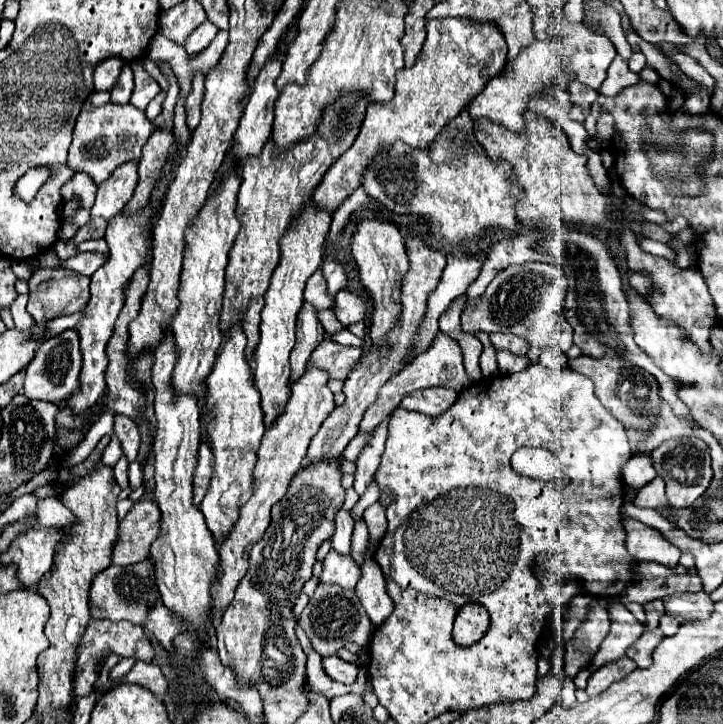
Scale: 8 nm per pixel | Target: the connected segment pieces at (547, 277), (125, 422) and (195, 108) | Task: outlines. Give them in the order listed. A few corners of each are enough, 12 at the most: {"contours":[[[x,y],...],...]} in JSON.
{"contours":[[[550,263],[510,265],[462,313],[470,335],[526,335],[548,287]],[[116,414],[114,433],[128,461],[136,461],[140,433],[126,415]],[[196,73],[186,99],[188,129],[200,123],[204,75]]]}

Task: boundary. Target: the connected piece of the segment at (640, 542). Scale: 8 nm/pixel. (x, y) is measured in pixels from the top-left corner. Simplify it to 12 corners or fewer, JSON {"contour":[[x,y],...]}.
{"contour":[[628,529],[626,549],[638,561],[674,569],[680,551],[656,529]]}

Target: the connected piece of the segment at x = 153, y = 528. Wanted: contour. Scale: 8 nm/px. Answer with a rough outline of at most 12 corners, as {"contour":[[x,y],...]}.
{"contour":[[136,501],[118,521],[112,565],[150,559],[160,513]]}

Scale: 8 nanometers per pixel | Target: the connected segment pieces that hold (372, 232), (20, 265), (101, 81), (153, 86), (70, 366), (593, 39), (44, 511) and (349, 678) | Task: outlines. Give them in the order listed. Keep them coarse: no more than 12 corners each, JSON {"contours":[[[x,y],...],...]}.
{"contours":[[[362,219],[352,235],[372,299],[370,337],[384,343],[408,271],[392,221]],[[14,261],[12,271],[20,281],[32,277],[32,269],[26,261]],[[106,59],[94,69],[96,91],[110,91],[124,67]],[[132,61],[136,85],[130,103],[144,111],[162,89]],[[80,339],[40,343],[26,367],[28,399],[62,403],[78,391]],[[562,19],[560,43],[534,41],[470,103],[524,131],[528,101],[566,71],[600,89],[618,55]],[[56,497],[36,503],[34,529],[64,527],[74,515]],[[336,655],[322,657],[330,679],[346,685],[356,681],[356,665]]]}

